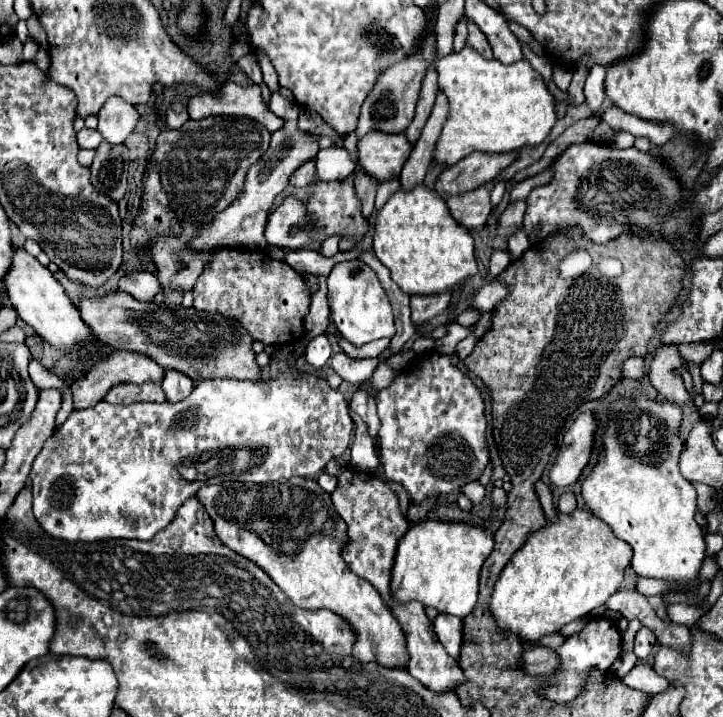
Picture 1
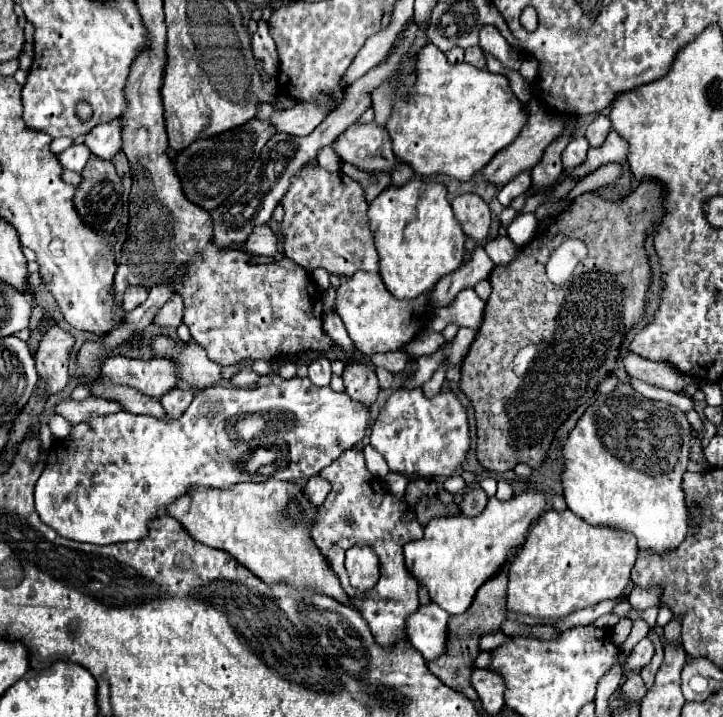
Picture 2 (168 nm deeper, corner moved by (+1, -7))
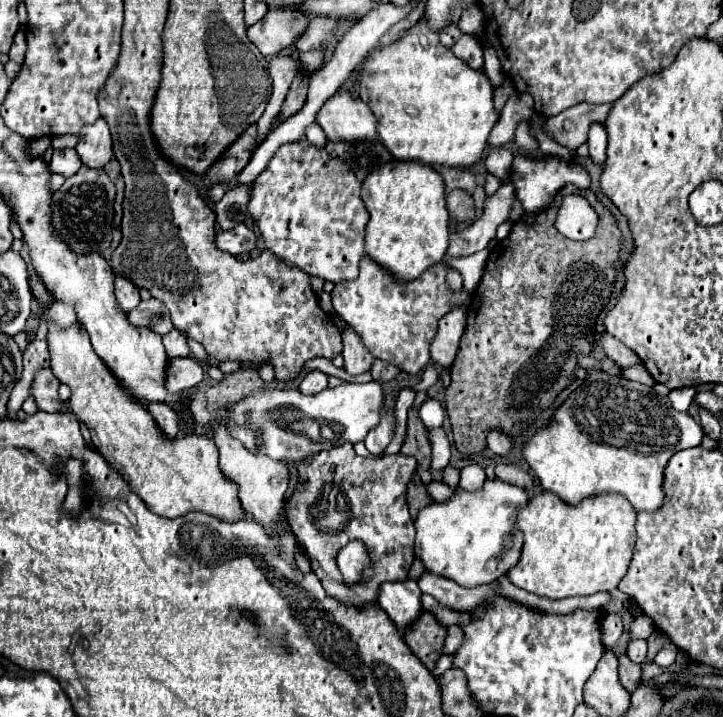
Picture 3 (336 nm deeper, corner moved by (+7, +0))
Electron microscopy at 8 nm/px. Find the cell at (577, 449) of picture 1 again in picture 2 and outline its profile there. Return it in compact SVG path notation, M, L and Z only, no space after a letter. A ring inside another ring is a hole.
M540 490L522 492L508 502L500 502L496 496L488 500L488 506L476 518L448 516L434 518L424 528L420 540L404 546L406 570L428 588L430 600L436 602L448 614L464 614L476 590L500 570L500 566L524 544L532 520L540 518L546 506L546 494Z

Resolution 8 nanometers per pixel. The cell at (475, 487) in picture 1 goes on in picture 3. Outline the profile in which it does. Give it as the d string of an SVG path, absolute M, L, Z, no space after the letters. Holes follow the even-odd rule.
M442 427L438 429L430 429L428 433L428 439L430 439L430 447L432 447L432 469L444 469L448 465L448 459L450 459L450 443L448 443L448 437L444 433Z

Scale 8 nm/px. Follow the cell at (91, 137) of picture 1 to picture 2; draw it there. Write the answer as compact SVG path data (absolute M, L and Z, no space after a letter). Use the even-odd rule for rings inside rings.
M74 144L74 146L66 148L58 158L60 158L60 164L64 168L74 170L74 172L82 172L82 168L86 166L86 162L90 158L90 150L88 150L88 146Z

